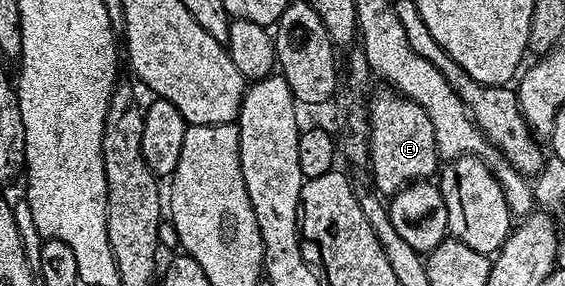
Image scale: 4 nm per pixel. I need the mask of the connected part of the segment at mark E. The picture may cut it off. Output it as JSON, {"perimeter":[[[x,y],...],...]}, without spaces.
{"perimeter":[[[391,89],[383,90],[377,95],[375,92],[370,99],[368,161],[372,179],[376,182],[375,190],[381,196],[391,197],[411,183],[431,180],[438,171],[438,156],[434,125],[427,113],[404,95]]]}

